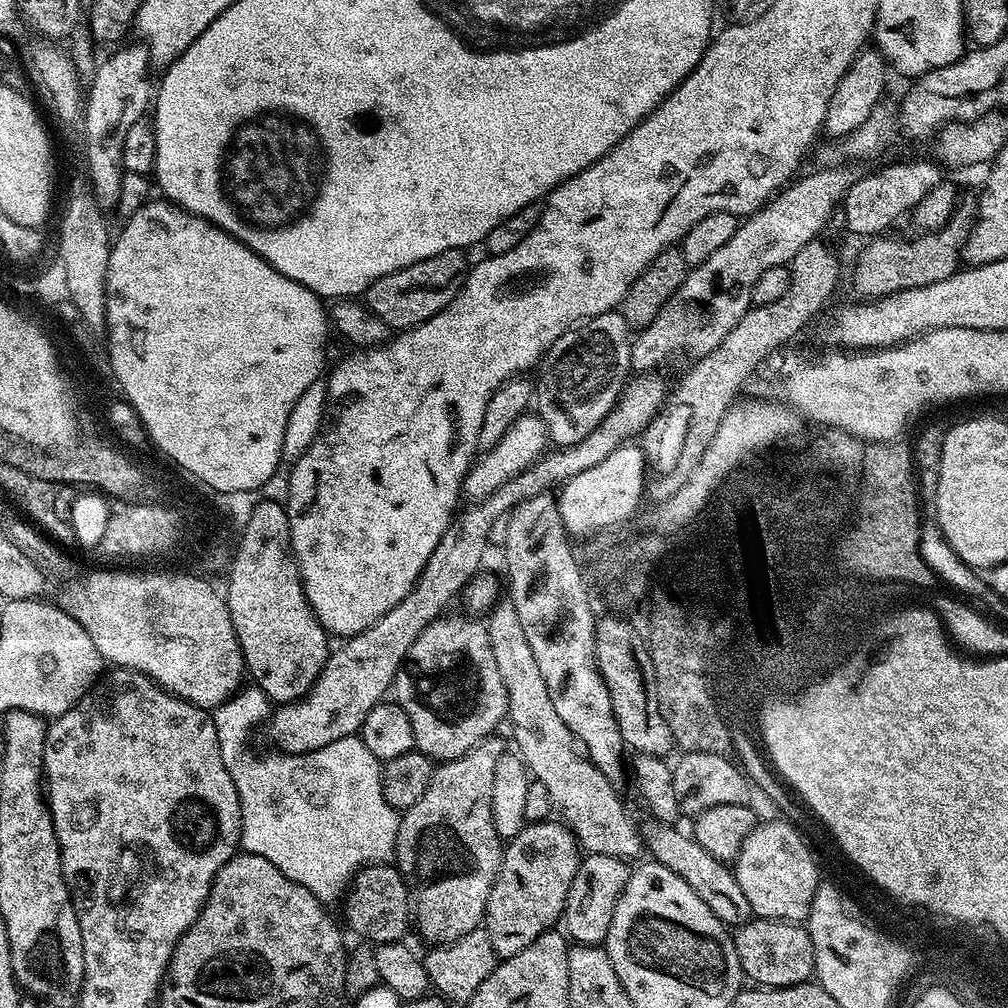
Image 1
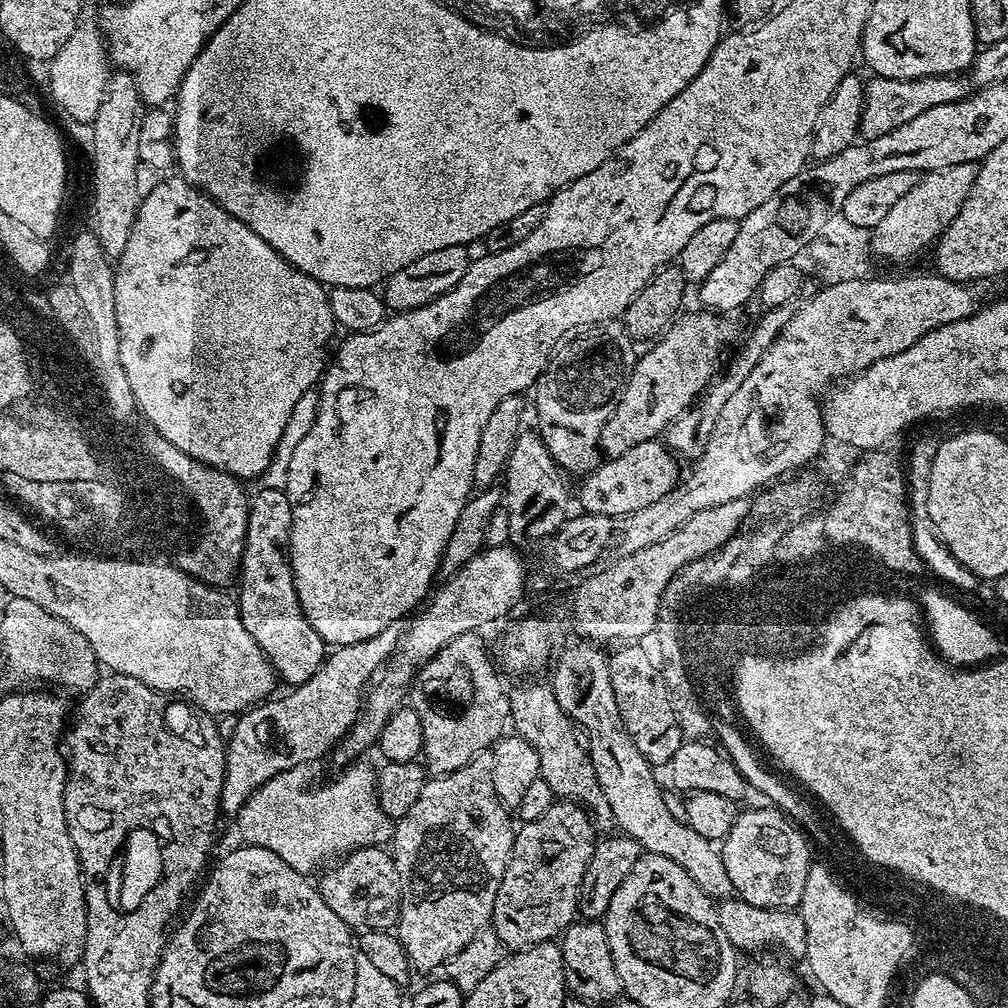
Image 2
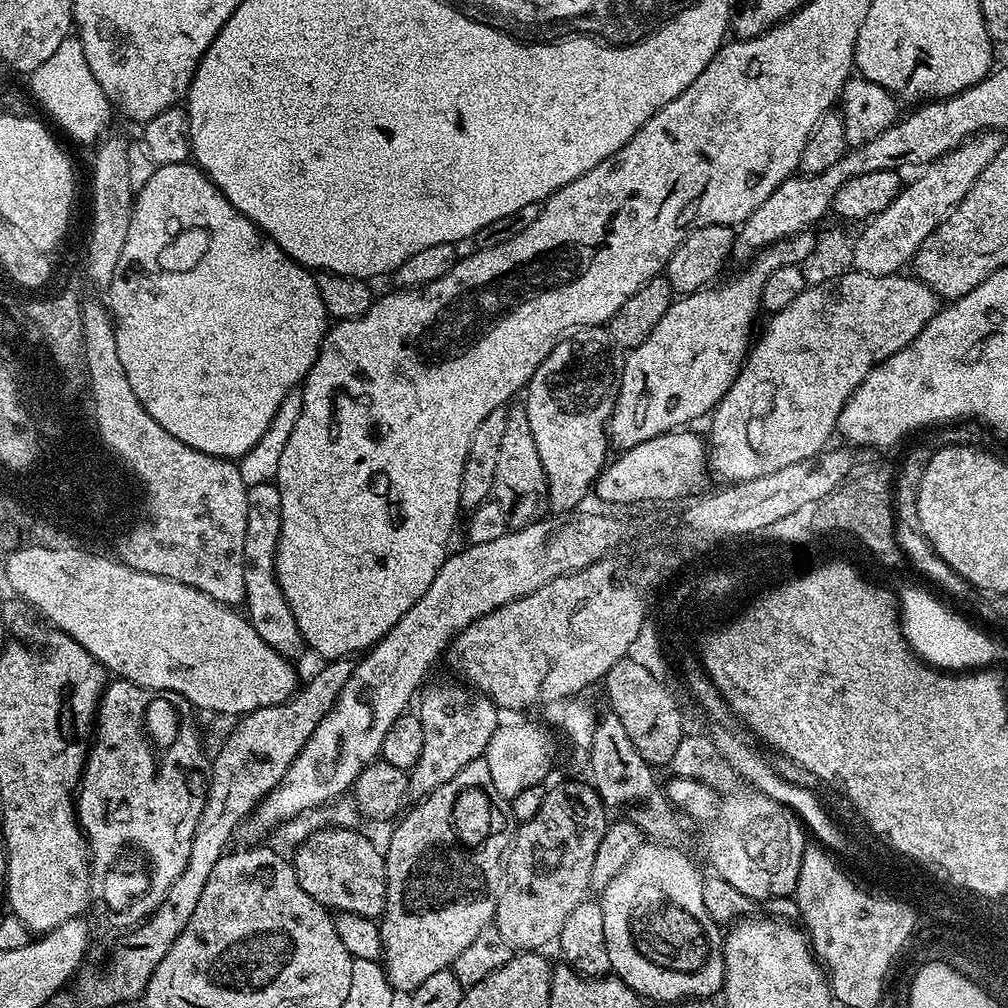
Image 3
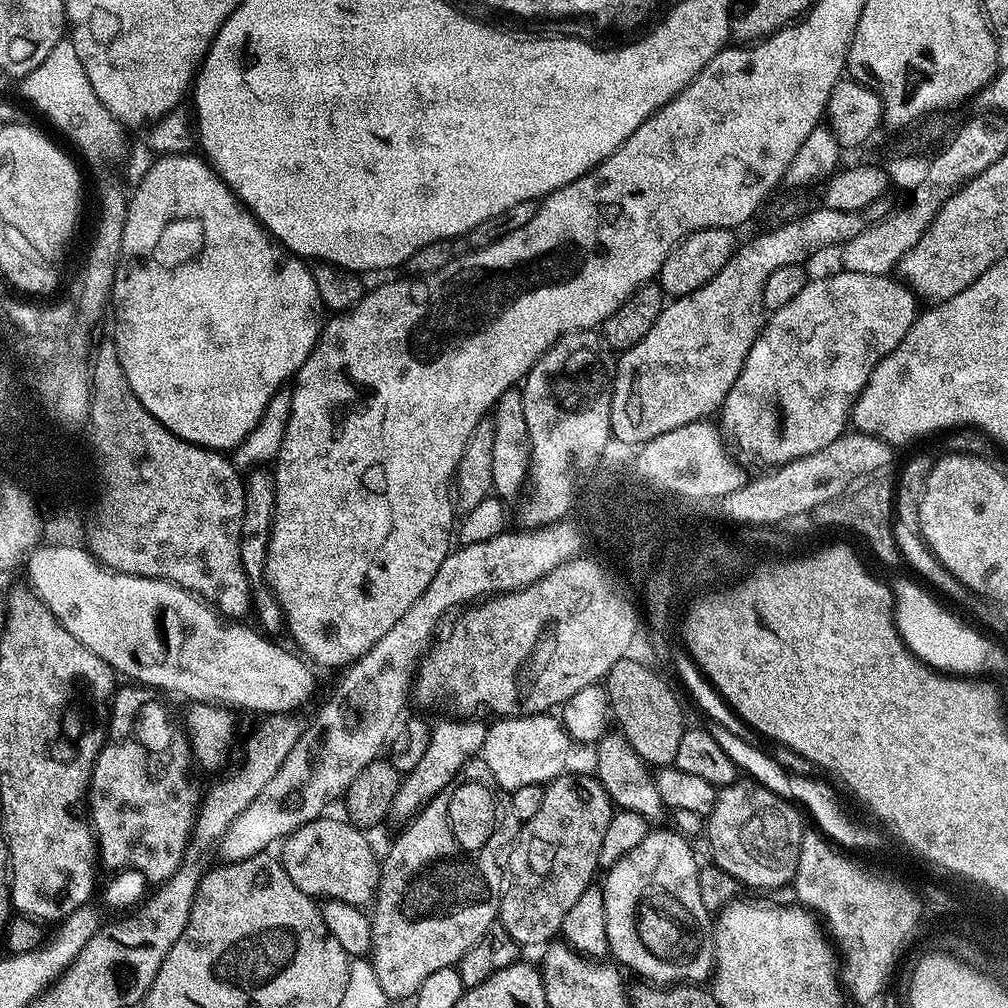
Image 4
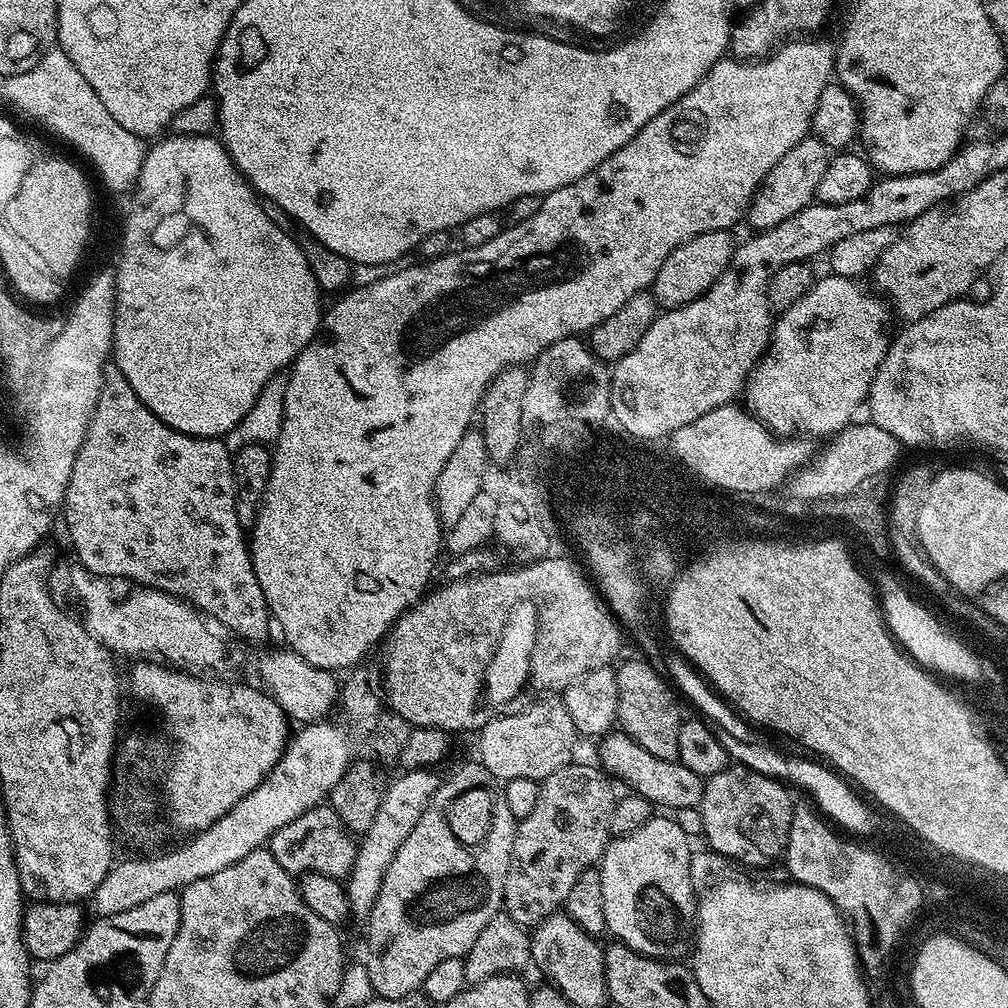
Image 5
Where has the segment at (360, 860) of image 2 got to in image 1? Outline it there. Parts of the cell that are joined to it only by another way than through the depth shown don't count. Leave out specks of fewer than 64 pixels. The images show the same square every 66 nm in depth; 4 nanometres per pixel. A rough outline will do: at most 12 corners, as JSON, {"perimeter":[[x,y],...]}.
{"perimeter":[[370,864],[343,897],[344,916],[373,945],[410,932],[399,868]]}

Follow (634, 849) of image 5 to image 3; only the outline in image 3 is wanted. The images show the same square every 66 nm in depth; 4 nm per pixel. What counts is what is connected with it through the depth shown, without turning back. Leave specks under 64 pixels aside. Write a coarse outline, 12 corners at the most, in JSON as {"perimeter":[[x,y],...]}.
{"perimeter":[[680,846],[598,896],[611,971],[672,1004],[724,987],[724,936]]}

